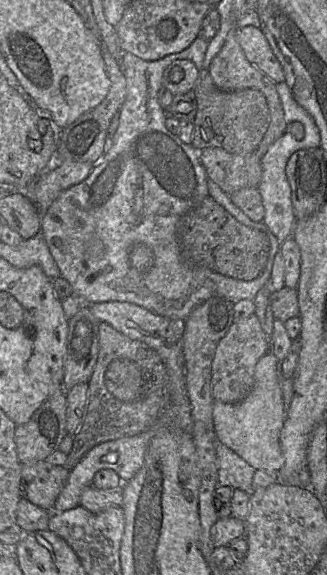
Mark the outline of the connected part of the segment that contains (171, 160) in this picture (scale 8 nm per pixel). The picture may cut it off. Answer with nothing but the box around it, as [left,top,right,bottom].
[41,37,281,513]

